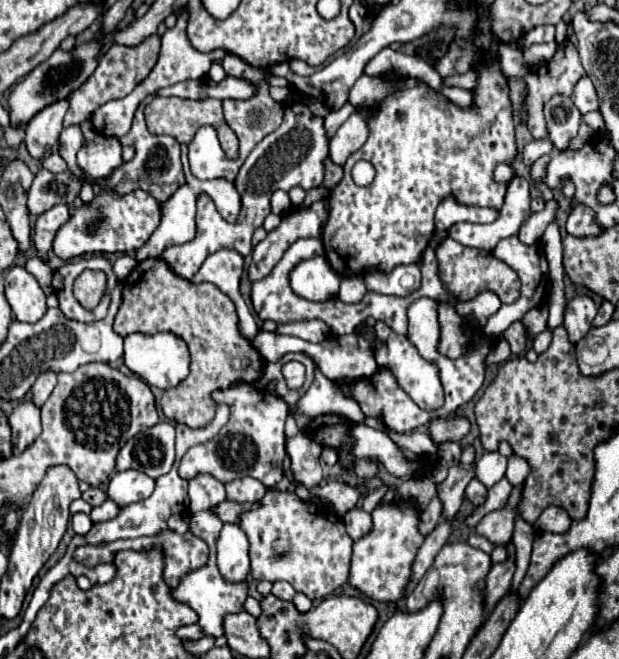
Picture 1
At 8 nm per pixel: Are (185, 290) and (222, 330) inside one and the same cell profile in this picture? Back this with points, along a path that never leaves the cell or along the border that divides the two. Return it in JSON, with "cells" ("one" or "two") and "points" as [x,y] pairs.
{"cells":"one","points":[[198,316]]}

